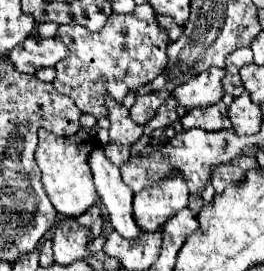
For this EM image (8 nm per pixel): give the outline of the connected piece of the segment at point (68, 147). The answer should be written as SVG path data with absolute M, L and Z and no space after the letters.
M40 128L38 138L40 142L36 148L36 162L40 166L42 184L44 184L44 190L48 192L50 202L64 216L70 216L70 218L82 216L86 210L90 210L100 200L94 188L94 182L92 182L92 170L88 166L88 154L94 150L96 138L84 128L64 138Z

